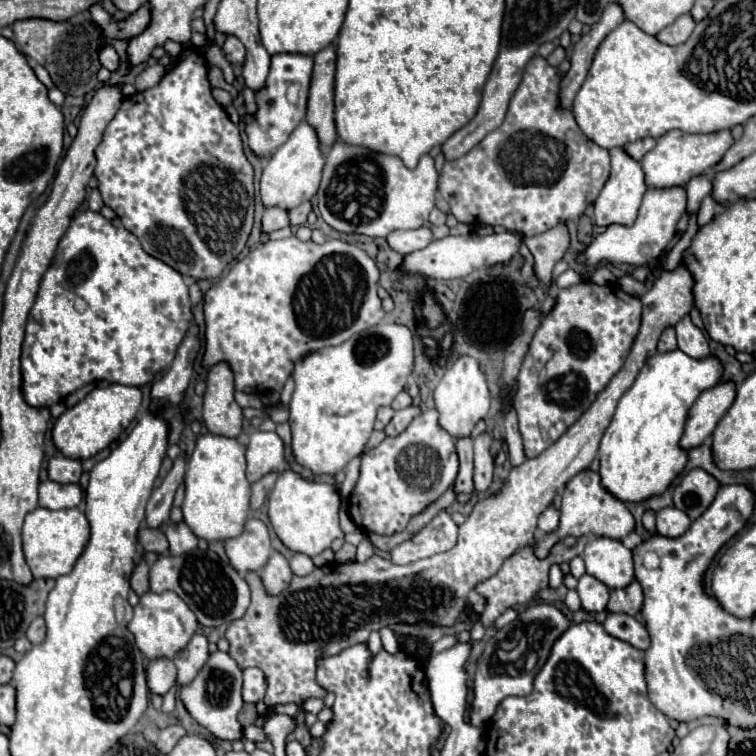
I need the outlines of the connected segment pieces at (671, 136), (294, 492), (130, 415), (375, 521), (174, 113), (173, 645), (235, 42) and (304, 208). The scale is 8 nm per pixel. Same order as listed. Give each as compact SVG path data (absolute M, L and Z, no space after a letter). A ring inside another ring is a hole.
M670 130L656 140L656 146L642 158L642 168L646 174L648 188L668 188L668 186L684 186L694 176L712 168L724 152L734 144L732 132L712 132L712 134L686 134L680 130Z
M288 468L280 472L268 502L270 502L268 518L276 536L282 540L286 548L290 548L296 554L306 554L314 558L322 554L326 548L330 548L332 540L336 540L338 536L344 536L344 532L338 526L340 496L332 484L308 482L300 474Z
M110 384L108 388L94 388L84 400L76 406L68 408L52 428L52 442L54 446L72 460L86 460L98 454L100 450L108 448L124 428L130 426L134 420L138 406L142 402L142 392L134 386Z
M426 410L420 416L416 416L402 434L386 436L376 448L368 450L362 456L360 478L348 500L350 518L354 520L356 526L360 526L368 534L380 534L380 536L398 534L406 528L406 524L414 516L422 514L440 494L444 494L452 486L452 480L456 480L456 472L458 472L458 456L454 440L438 426L438 412Z
M196 48L184 50L180 54L180 60L176 62L176 66L168 74L164 74L164 78L154 88L144 90L144 92L136 92L134 96L122 100L122 106L120 106L118 114L114 116L114 120L104 130L102 144L96 148L96 160L98 160L98 164L96 164L94 174L98 178L98 190L102 194L104 204L110 206L118 214L118 218L122 220L122 226L140 240L144 252L148 252L150 256L154 256L154 258L162 260L164 264L172 266L182 276L192 276L196 280L214 280L222 274L222 270L246 246L246 240L250 236L252 222L254 222L254 186L252 186L254 170L244 156L238 126L228 118L224 108L210 94L210 82L206 80L206 60L202 58L200 50L196 50Z
M146 592L144 596L140 596L140 602L134 608L134 618L128 622L128 630L134 634L136 646L148 660L156 658L174 660L176 654L196 634L196 628L198 628L196 616L192 616L192 610L174 592L164 594Z
M226 36L226 42L224 42L222 50L224 50L226 60L228 60L230 64L242 64L242 62L244 62L246 48L244 48L244 44L242 44L236 36Z
M304 202L298 208L292 208L292 212L288 212L290 214L290 224L292 226L304 226L310 210L312 210L312 204L310 202Z

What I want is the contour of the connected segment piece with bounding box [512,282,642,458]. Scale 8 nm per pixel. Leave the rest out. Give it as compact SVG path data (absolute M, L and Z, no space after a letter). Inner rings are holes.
M580 282L576 286L562 288L556 292L556 304L542 318L542 324L534 334L534 340L518 374L516 392L512 396L512 408L518 414L524 452L528 458L536 458L546 448L550 448L562 434L566 434L574 420L584 414L584 410L606 388L612 376L622 368L634 344L634 338L638 336L640 312L640 298L626 294L616 284L598 286L594 282Z

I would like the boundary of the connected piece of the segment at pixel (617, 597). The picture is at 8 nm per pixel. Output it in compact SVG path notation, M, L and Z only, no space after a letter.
M632 582L628 588L622 590L610 590L610 602L608 602L608 612L622 612L636 616L642 610L642 588L638 582Z

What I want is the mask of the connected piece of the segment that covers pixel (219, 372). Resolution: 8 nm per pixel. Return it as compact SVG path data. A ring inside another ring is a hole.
M216 364L216 368L208 372L204 426L208 432L226 438L238 438L242 432L242 408L234 400L232 370L228 364Z

